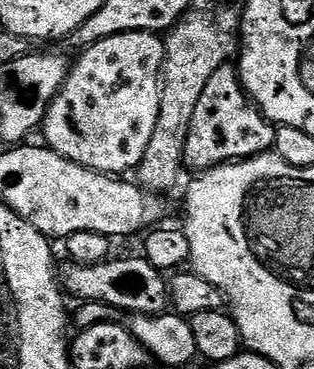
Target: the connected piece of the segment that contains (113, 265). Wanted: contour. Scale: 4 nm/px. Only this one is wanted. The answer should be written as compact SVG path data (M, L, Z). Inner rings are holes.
M145 256L116 258L95 266L71 265L69 267L71 270L67 274L65 271L64 274L65 289L71 295L74 293L83 303L102 302L104 305L114 306L127 315L167 313L172 302L167 275L161 270L152 268L152 264Z

